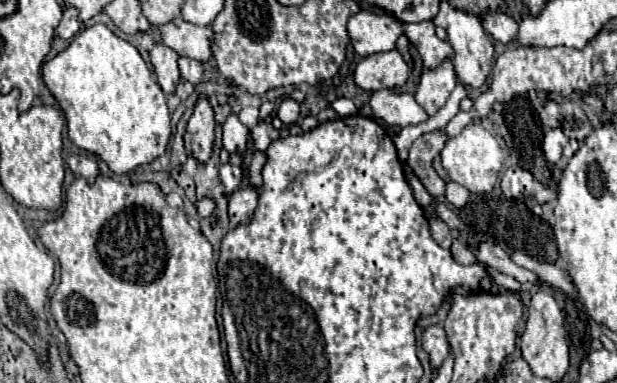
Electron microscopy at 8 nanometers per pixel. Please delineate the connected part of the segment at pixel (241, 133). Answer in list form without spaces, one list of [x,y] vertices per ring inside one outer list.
[[[230,114],[224,122],[224,134],[222,134],[222,146],[228,150],[228,154],[244,154],[248,146],[248,128],[238,120],[236,114]]]

